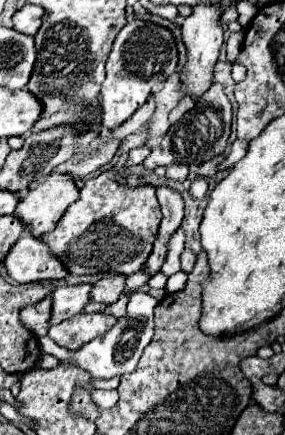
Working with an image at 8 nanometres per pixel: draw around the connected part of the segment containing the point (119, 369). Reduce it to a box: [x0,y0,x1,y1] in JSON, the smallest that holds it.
[39,292,157,380]

